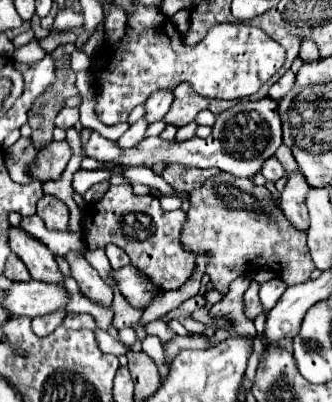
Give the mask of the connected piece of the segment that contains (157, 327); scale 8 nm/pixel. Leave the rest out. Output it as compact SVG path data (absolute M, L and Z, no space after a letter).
M153 321L145 326L147 335L155 335L161 339L161 343L167 343L175 337L175 331L165 321Z

